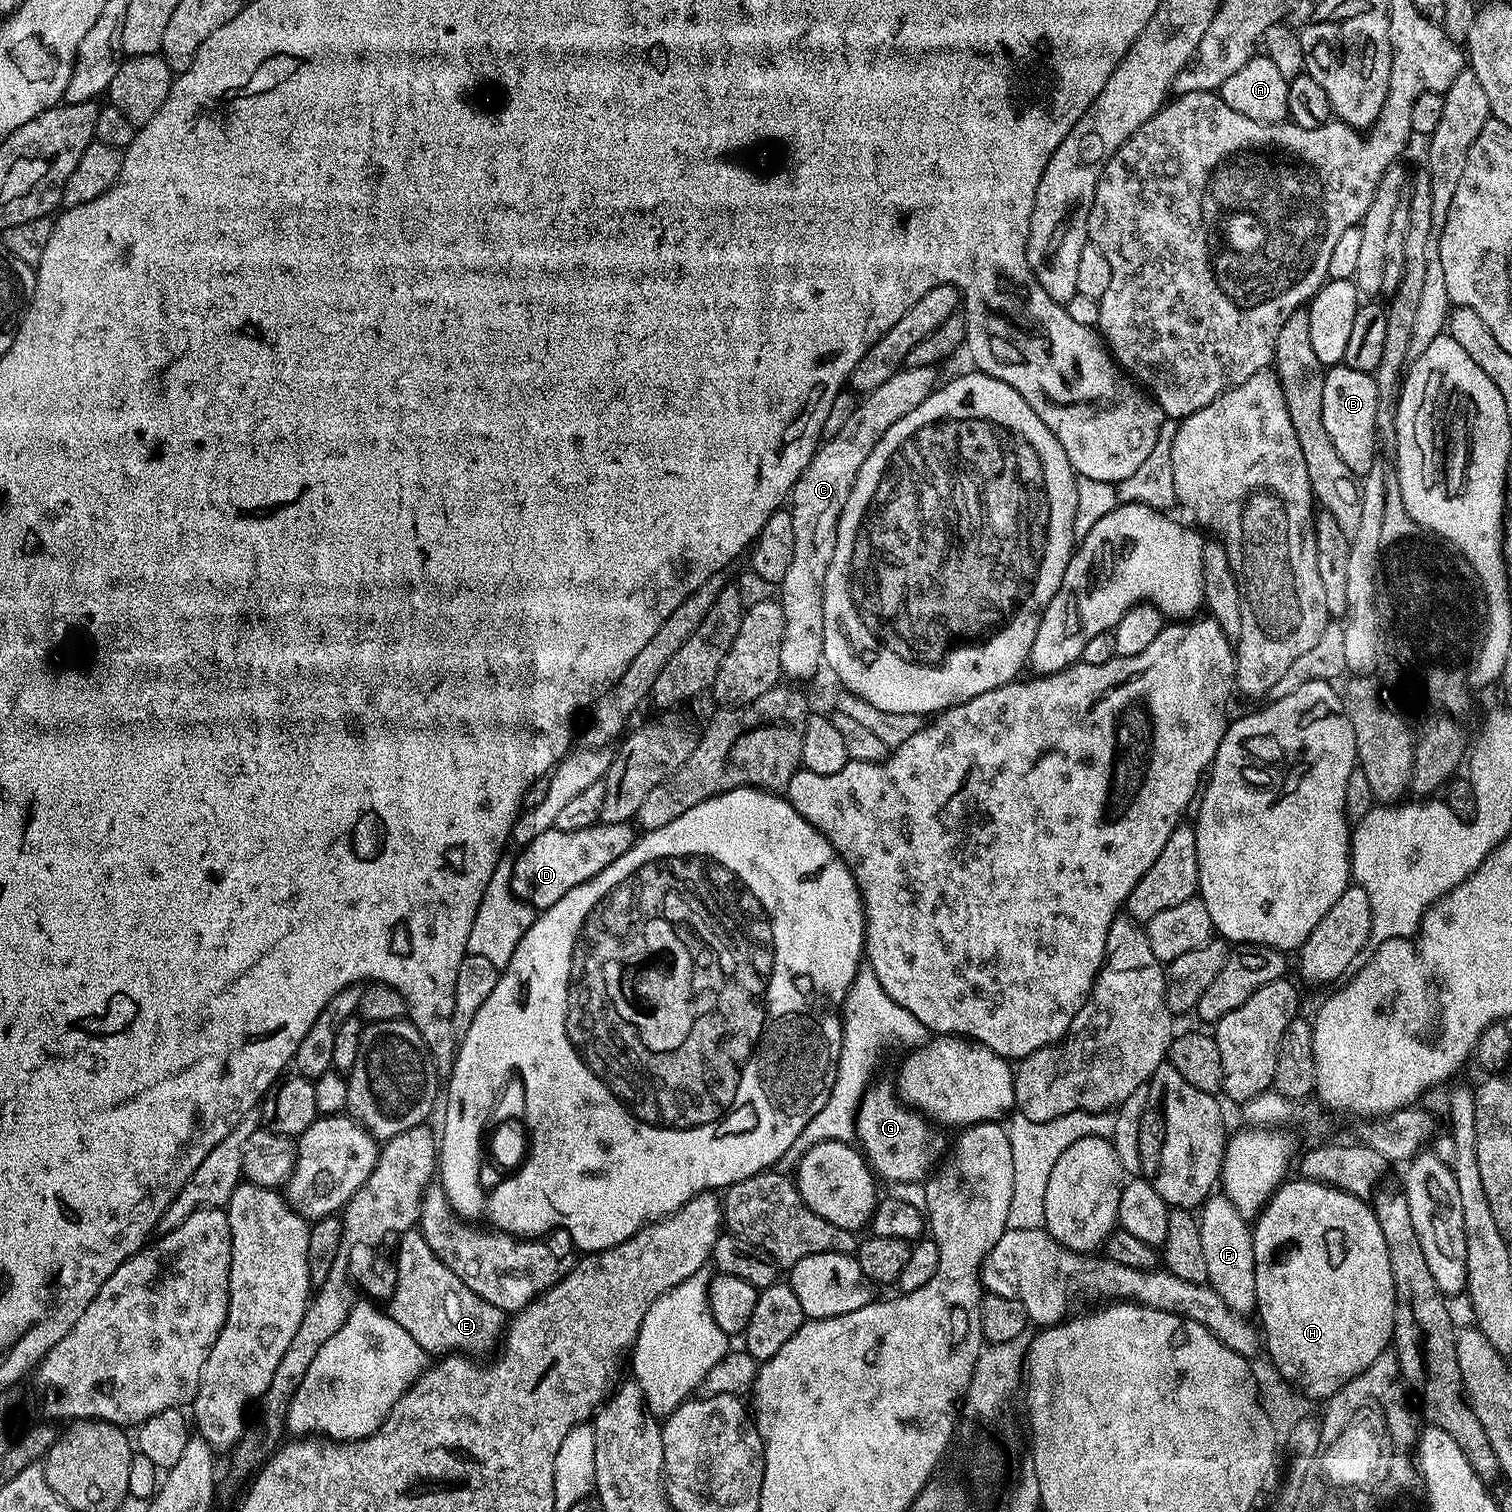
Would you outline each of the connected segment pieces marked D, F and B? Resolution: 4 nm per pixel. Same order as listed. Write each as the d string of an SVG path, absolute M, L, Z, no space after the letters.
M596 823L582 830L558 830L552 827L523 849L520 857L512 860L512 893L516 899L527 901L533 908L543 910L554 906L562 894L574 890L582 882L594 878L610 862L614 862L634 843L633 825Z
M1213 1194L1200 1205L1198 1209L1200 1233L1202 1234L1202 1254L1206 1258L1206 1274L1208 1284L1216 1291L1218 1298L1230 1306L1238 1314L1248 1316L1256 1312L1256 1287L1254 1286L1254 1242L1252 1228L1249 1221L1230 1202L1230 1198L1223 1194Z
M1343 362L1333 364L1325 371L1322 386L1322 423L1326 425L1326 434L1330 434L1330 442L1334 442L1334 450L1338 450L1342 462L1350 466L1353 476L1357 478L1363 478L1378 462L1375 426L1377 409L1378 386L1373 373L1354 370Z

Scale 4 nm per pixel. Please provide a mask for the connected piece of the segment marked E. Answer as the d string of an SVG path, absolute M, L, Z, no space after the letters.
M418 1230L403 1233L399 1237L400 1249L396 1252L396 1289L392 1292L392 1308L390 1315L422 1350L429 1354L480 1354L492 1343L501 1339L506 1328L506 1314L498 1306L490 1306L482 1298L478 1298L472 1290L466 1287L460 1278L426 1246L424 1236Z

